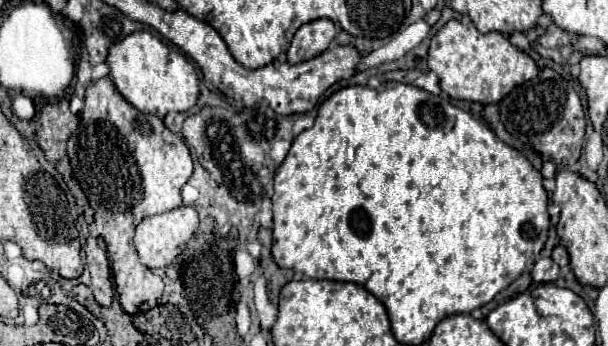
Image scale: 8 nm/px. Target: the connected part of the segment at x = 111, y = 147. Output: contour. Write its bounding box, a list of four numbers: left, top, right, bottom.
[67,77,193,315]

